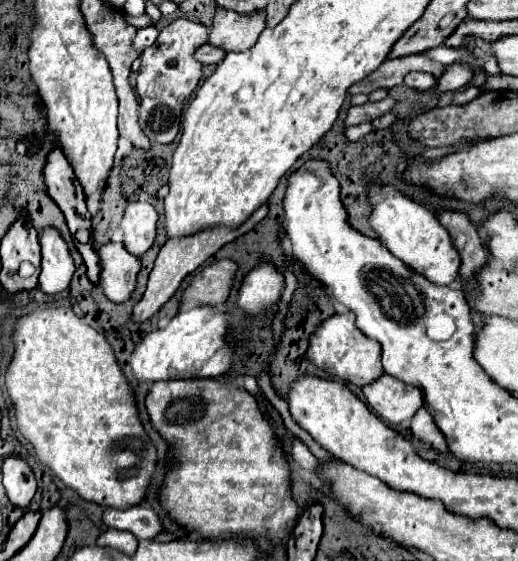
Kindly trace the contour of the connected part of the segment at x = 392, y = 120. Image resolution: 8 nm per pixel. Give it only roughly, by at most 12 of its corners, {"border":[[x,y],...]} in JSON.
{"border":[[387,113],[372,120],[375,130],[392,127],[399,118],[392,113]]}

